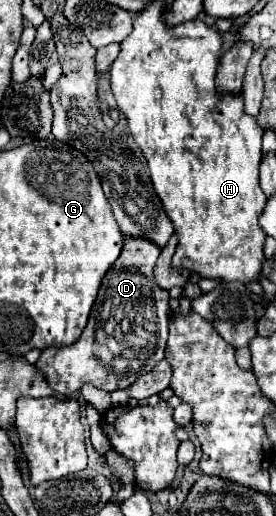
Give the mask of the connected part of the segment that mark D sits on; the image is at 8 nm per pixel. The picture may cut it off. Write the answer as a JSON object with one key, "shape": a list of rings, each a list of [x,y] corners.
{"shape":[[[124,239],[120,257],[102,279],[90,321],[80,339],[68,347],[44,349],[38,359],[38,369],[56,393],[72,397],[86,383],[104,391],[122,389],[134,383],[140,375],[152,371],[156,363],[164,359],[170,321],[170,295],[154,283],[154,263],[158,255],[160,247],[148,239]]]}

